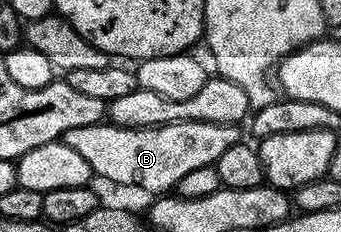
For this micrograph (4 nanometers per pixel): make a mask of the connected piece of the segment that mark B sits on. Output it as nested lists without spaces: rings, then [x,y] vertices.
[[[101,121],[81,128],[69,128],[61,140],[86,160],[96,179],[104,178],[119,186],[140,186],[151,196],[163,196],[174,191],[188,172],[214,166],[226,150],[241,141],[239,132],[239,126],[208,122],[178,122],[138,130]]]

